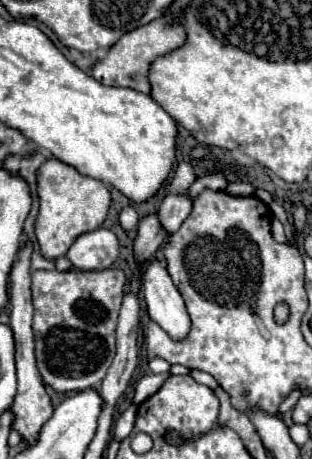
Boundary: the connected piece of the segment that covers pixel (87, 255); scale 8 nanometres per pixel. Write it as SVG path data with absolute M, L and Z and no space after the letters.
M97 228L81 234L67 252L71 264L79 270L105 270L119 256L119 242L111 230Z

